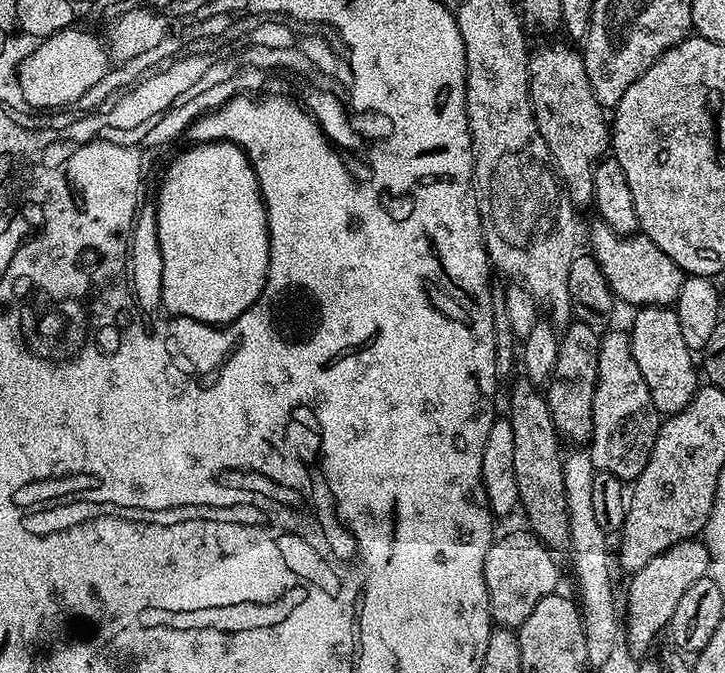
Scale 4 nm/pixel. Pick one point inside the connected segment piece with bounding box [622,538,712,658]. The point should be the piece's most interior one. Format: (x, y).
(654, 592)

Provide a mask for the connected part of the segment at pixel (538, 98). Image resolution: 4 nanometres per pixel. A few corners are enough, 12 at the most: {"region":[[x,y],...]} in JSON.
{"region":[[544,44],[528,93],[552,166],[577,209],[592,204],[610,124],[583,55]]}

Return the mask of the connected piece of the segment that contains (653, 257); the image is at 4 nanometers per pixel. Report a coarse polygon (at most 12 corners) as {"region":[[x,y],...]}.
{"region":[[599,218],[590,255],[617,301],[675,305],[686,274]]}

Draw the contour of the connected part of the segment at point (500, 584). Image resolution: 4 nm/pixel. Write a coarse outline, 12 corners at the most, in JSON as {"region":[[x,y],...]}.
{"region":[[531,530],[497,535],[484,567],[492,623],[513,630],[560,584]]}

